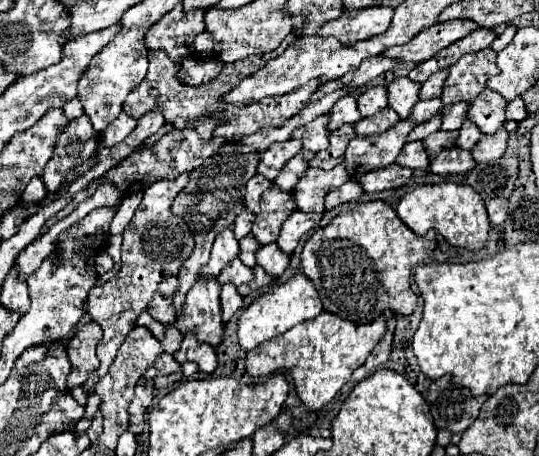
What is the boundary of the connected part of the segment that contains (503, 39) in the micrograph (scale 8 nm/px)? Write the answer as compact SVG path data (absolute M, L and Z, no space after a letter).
M509 25L509 27L507 27L503 33L499 33L499 35L497 35L497 39L491 43L491 49L499 53L503 47L507 47L507 45L509 45L509 41L513 39L513 35L515 35L515 33L517 33L517 27L515 27L515 25Z

